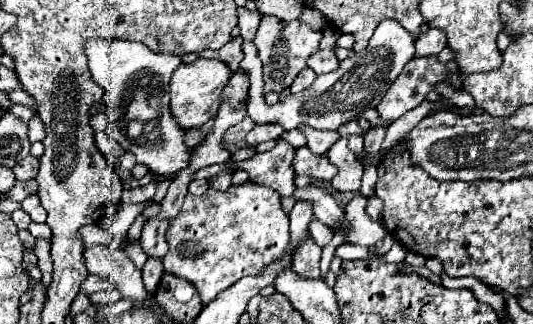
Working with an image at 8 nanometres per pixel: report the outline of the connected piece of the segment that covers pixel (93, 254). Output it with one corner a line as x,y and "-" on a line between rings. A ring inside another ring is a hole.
93,245
83,251
83,257
87,271
103,279
111,279
115,287
123,293
123,299
145,303
147,291
141,281
141,271
133,265
123,249
113,251
105,245

